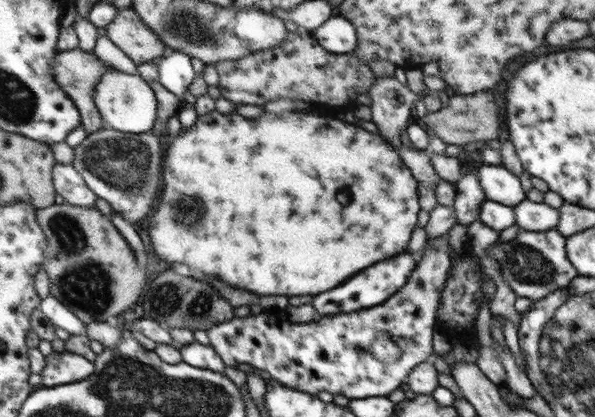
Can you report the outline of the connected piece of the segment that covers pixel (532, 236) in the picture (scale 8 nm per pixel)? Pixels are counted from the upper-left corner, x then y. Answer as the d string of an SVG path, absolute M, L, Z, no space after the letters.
M557 229L548 231L521 230L517 233L515 239L508 241L497 247L496 259L500 262L500 269L504 281L510 285L517 297L526 297L533 301L538 301L555 292L557 289L564 289L579 276L577 269L572 265L570 258L567 256L567 237L561 234Z

